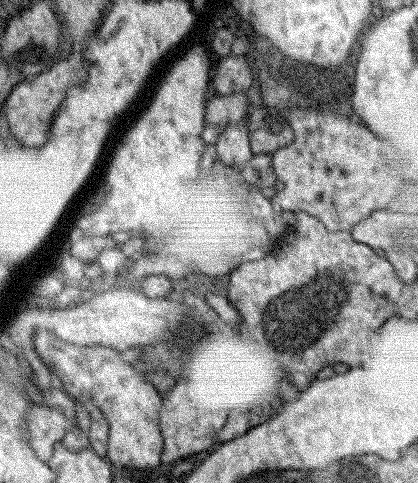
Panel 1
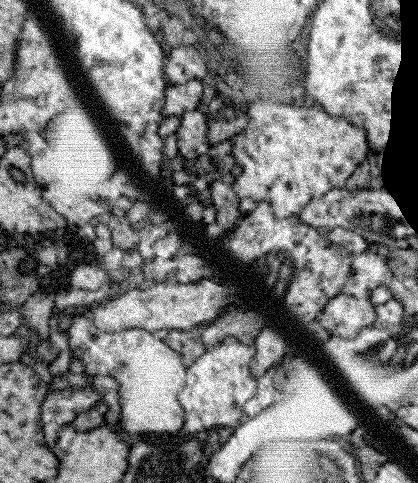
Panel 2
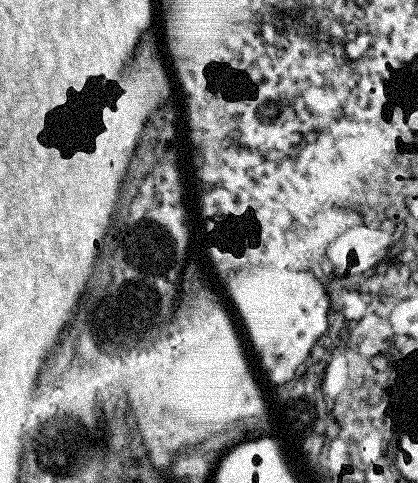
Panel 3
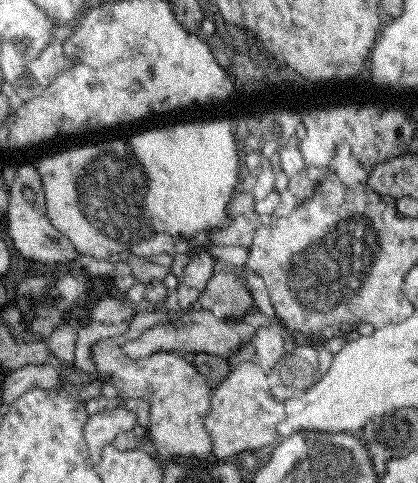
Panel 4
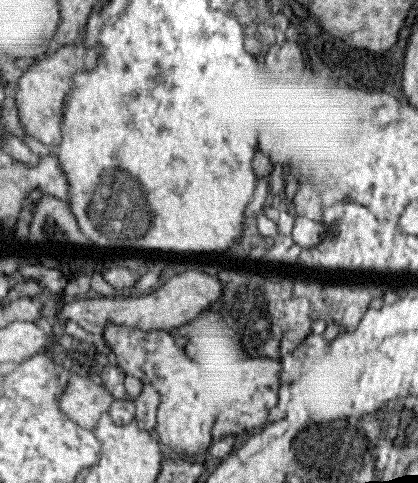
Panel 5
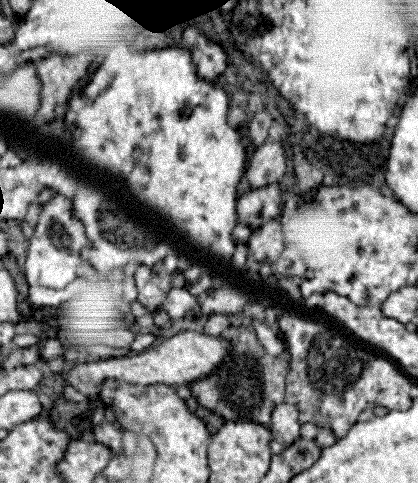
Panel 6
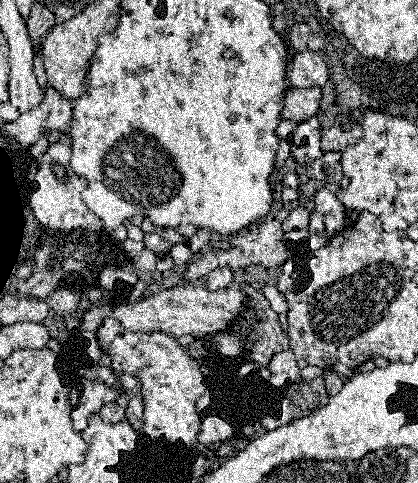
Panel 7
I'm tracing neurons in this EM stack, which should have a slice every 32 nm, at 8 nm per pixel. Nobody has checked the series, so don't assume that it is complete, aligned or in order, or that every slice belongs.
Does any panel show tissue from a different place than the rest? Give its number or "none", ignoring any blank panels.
3

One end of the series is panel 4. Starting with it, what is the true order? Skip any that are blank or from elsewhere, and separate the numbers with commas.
4, 2, 7, 1, 6, 5

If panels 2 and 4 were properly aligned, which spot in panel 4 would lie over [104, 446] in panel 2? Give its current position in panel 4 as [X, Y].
[141, 468]

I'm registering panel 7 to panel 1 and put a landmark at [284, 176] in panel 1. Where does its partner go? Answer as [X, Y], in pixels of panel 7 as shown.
[350, 174]

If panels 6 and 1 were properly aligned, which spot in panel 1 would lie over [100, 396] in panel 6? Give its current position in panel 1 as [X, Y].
[39, 354]

